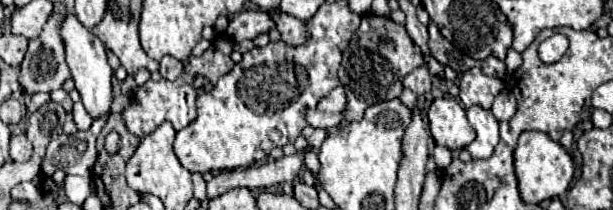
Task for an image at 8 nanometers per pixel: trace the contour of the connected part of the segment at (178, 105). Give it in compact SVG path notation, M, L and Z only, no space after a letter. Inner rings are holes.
M185 75L176 78L174 82L170 82L166 78L162 78L158 82L148 80L146 84L140 86L129 106L122 112L122 118L124 118L127 130L132 132L134 136L138 136L138 138L144 138L146 134L154 132L164 120L172 122L172 126L176 130L182 130L184 126L188 126L197 116L197 91L183 76Z

